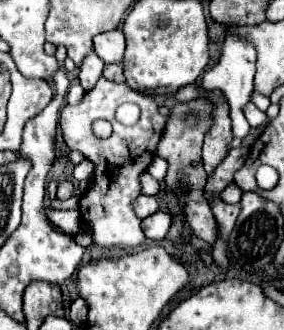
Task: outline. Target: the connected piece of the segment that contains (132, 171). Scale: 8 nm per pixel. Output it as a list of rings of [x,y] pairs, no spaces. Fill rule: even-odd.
[[[105,77],[97,81],[97,85],[85,93],[83,101],[77,105],[65,105],[59,115],[59,127],[63,131],[65,145],[69,149],[81,151],[87,159],[95,163],[93,185],[81,197],[79,211],[83,223],[93,231],[93,243],[99,247],[121,247],[121,249],[135,249],[145,241],[141,231],[141,219],[131,209],[131,201],[139,197],[139,175],[151,163],[153,151],[165,131],[167,117],[157,111],[155,99],[133,91],[127,83],[113,83]],[[121,103],[135,103],[141,109],[141,117],[133,127],[125,127],[115,119],[115,111]],[[105,119],[113,125],[113,133],[107,139],[99,139],[93,133],[93,121]]]

